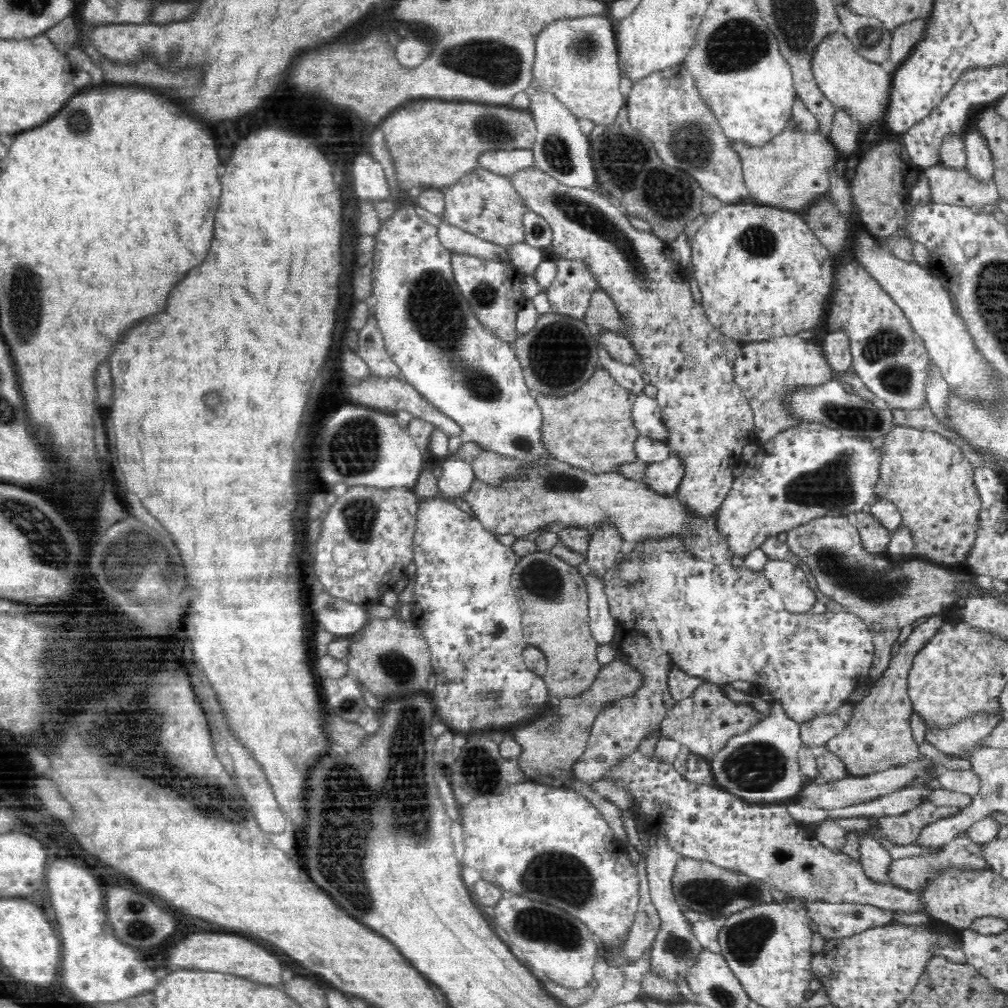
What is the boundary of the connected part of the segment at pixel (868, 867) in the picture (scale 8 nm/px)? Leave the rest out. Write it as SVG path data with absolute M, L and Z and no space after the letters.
M858 834L857 842L859 842L859 857L864 873L872 881L884 884L891 884L887 875L890 863L893 861L888 851L880 846L880 842L876 842L874 837L870 835Z

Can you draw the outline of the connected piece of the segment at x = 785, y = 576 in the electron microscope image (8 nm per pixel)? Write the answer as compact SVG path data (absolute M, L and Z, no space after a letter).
M768 560L762 570L774 590L782 595L788 613L807 613L817 601L800 567L788 560Z

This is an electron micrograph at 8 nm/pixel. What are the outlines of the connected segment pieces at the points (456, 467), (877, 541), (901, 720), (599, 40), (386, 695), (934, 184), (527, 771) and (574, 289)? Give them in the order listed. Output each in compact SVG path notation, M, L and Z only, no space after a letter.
M449 452L447 459L441 466L442 476L438 479L438 488L444 492L446 500L464 500L464 494L472 486L475 480L475 472L468 462L456 458L454 453Z
M868 509L850 513L847 517L858 529L864 551L876 555L887 554L891 534L871 515Z
M930 615L926 622L914 627L898 652L891 658L884 674L870 688L870 694L854 707L851 719L838 736L825 744L827 750L842 759L852 776L866 776L890 767L906 764L921 758L922 752L912 737L910 714L913 704L907 692L907 676L913 658L932 636L947 624L942 615Z
M606 17L554 20L535 40L533 82L547 90L574 117L593 120L596 125L612 124L625 106L620 93L621 63L615 32Z
M392 616L387 619L374 618L364 629L350 634L350 652L344 660L350 673L372 694L383 700L406 697L406 694L429 694L428 678L432 675L429 646L413 619L403 620Z
M942 163L922 169L929 180L931 200L936 204L984 208L999 200L994 179L977 182L964 170L954 170Z
M615 659L600 668L596 681L588 690L584 690L584 694L580 697L560 701L556 711L551 710L550 707L546 711L542 710L540 718L512 730L510 735L515 741L518 741L518 744L522 745L523 752L516 759L518 759L520 770L524 773L526 780L578 791L598 809L609 828L612 829L614 836L624 845L628 844L629 838L621 819L621 809L594 792L591 787L592 782L584 785L583 782L576 781L572 777L572 770L573 764L586 750L591 726L600 710L606 704L620 702L625 697L632 697L642 687L642 682L643 674L640 671L636 671L630 663Z
M554 260L557 273L547 288L550 313L568 315L577 319L584 318L592 293L599 288L596 277L581 261Z

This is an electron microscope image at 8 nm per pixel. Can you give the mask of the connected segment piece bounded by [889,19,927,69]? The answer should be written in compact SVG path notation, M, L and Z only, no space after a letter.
M927 20L906 22L892 30L889 65L895 69L912 54L915 46L925 37Z

